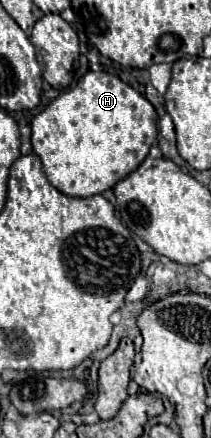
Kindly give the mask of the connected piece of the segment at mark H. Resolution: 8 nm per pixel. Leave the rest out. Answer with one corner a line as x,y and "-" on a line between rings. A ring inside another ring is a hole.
88,71
76,87
62,92
32,119
32,147
58,191
70,197
92,197
138,169
158,139
156,121
152,103
128,83
104,71

